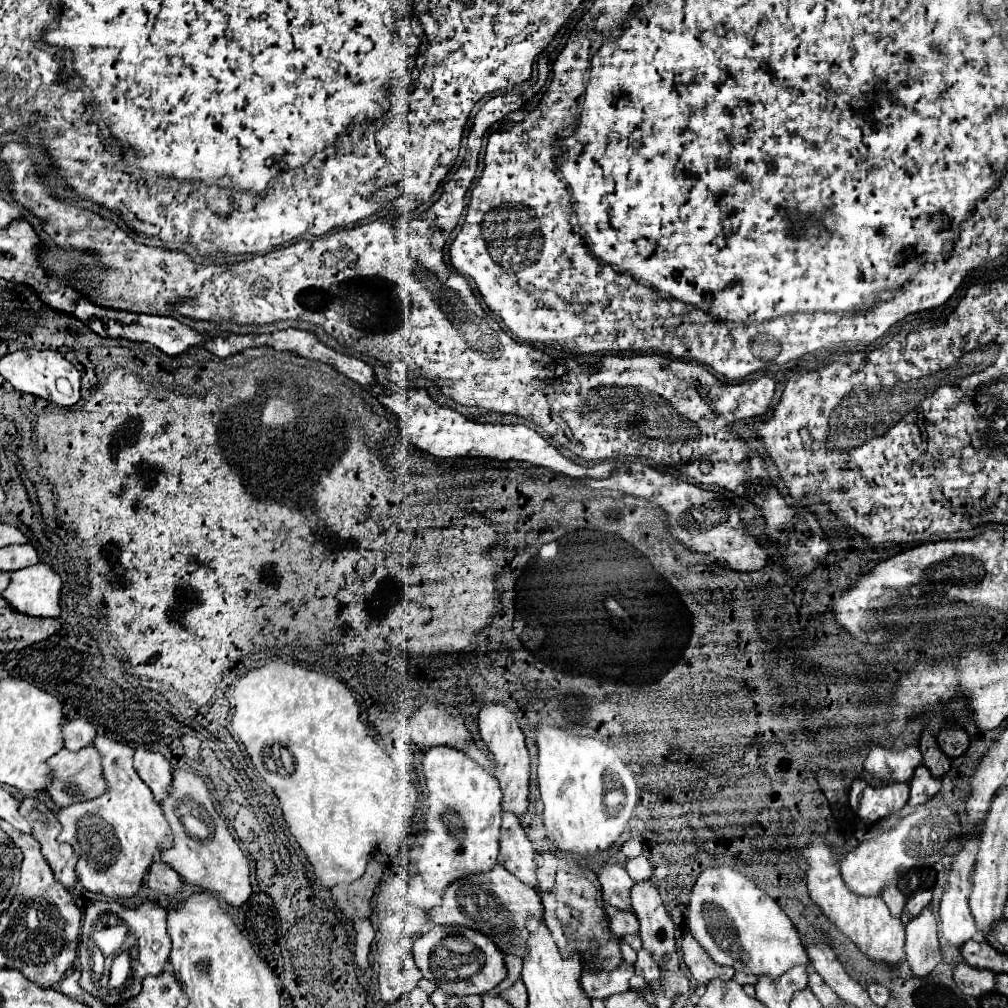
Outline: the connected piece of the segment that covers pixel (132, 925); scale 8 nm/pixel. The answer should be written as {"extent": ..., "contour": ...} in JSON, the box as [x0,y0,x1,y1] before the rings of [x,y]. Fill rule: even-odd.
{"extent":[81,900,171,1006],"contour":[[[101,900],[101,902],[95,902],[91,904],[87,910],[85,910],[85,918],[83,918],[83,936],[81,940],[87,940],[87,932],[93,930],[93,924],[97,920],[101,920],[105,914],[111,914],[111,916],[117,916],[129,930],[131,934],[137,938],[137,954],[135,954],[135,962],[133,962],[133,972],[131,972],[131,978],[127,980],[127,998],[99,998],[103,1004],[107,1002],[109,1006],[119,1006],[123,1000],[129,1000],[131,996],[137,996],[141,992],[141,982],[145,976],[157,976],[165,970],[165,964],[169,960],[169,948],[171,948],[171,940],[167,938],[167,914],[165,910],[159,906],[159,904],[153,904],[153,902],[147,902],[139,908],[123,908],[119,902],[115,900]]]}

